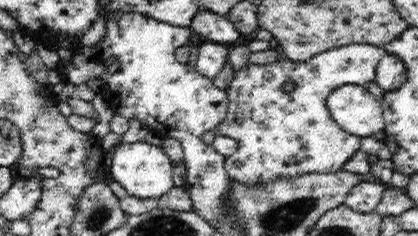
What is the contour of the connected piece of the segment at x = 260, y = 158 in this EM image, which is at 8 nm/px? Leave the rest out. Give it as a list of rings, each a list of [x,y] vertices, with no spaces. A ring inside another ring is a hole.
[[[353,43],[322,51],[304,61],[292,61],[285,56],[279,56],[276,61],[262,65],[248,61],[234,71],[232,80],[225,89],[229,101],[227,114],[224,121],[214,129],[214,135],[225,135],[238,143],[237,151],[225,161],[225,170],[232,181],[246,186],[265,186],[282,178],[346,170],[345,163],[360,150],[361,138],[344,131],[332,119],[327,97],[338,87],[347,84],[365,86],[375,80],[378,62],[386,54],[383,47]],[[288,83],[293,84],[293,91],[285,93],[284,88]]]

